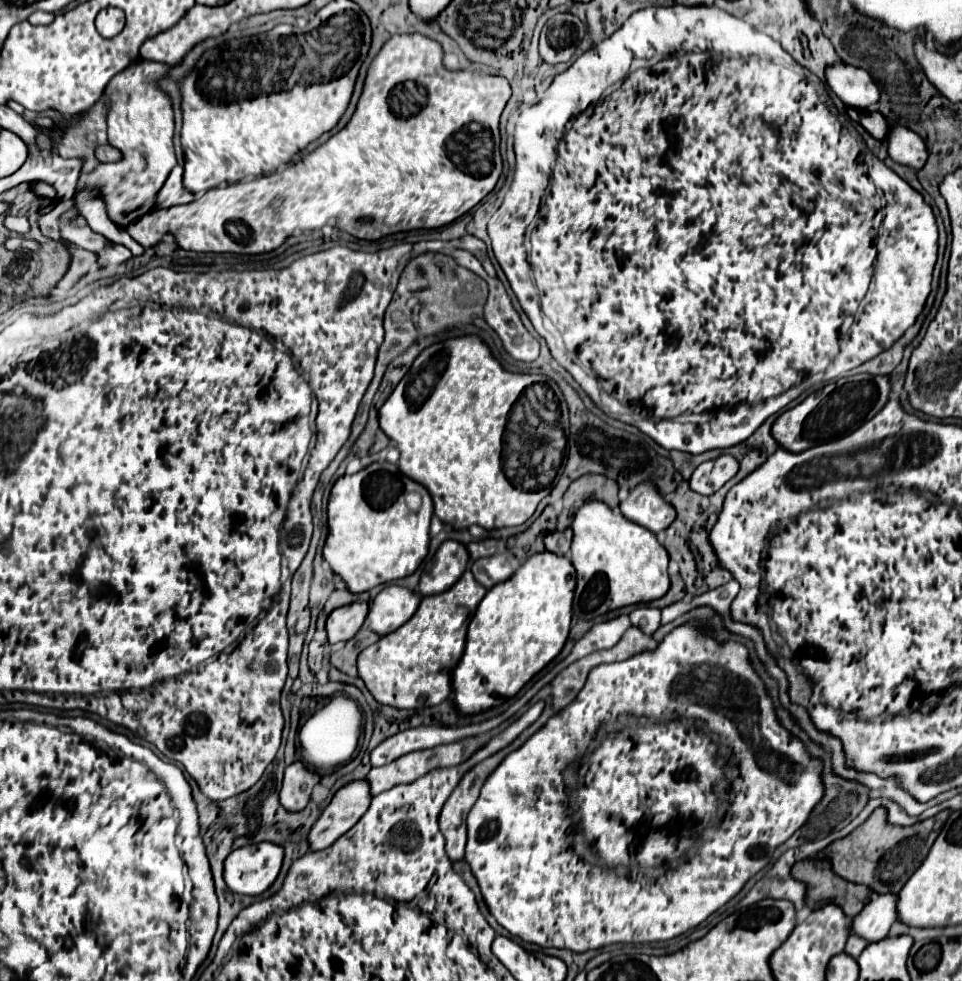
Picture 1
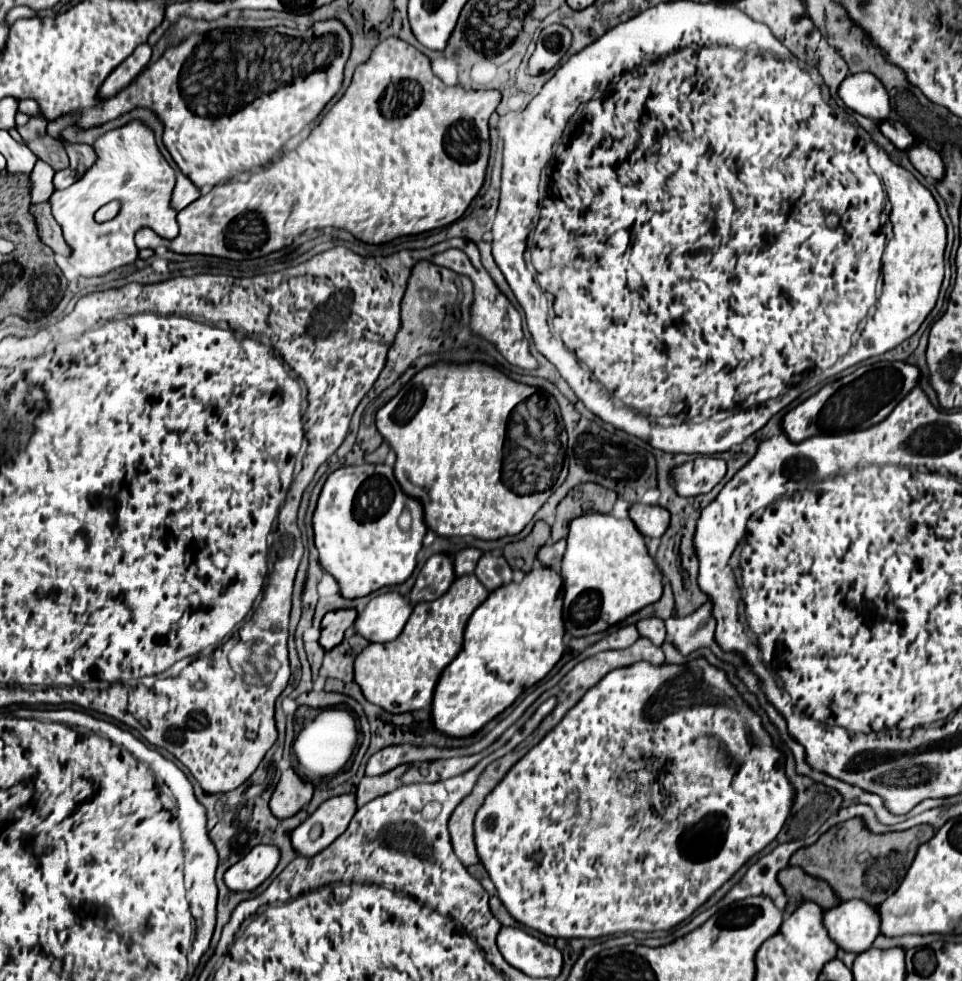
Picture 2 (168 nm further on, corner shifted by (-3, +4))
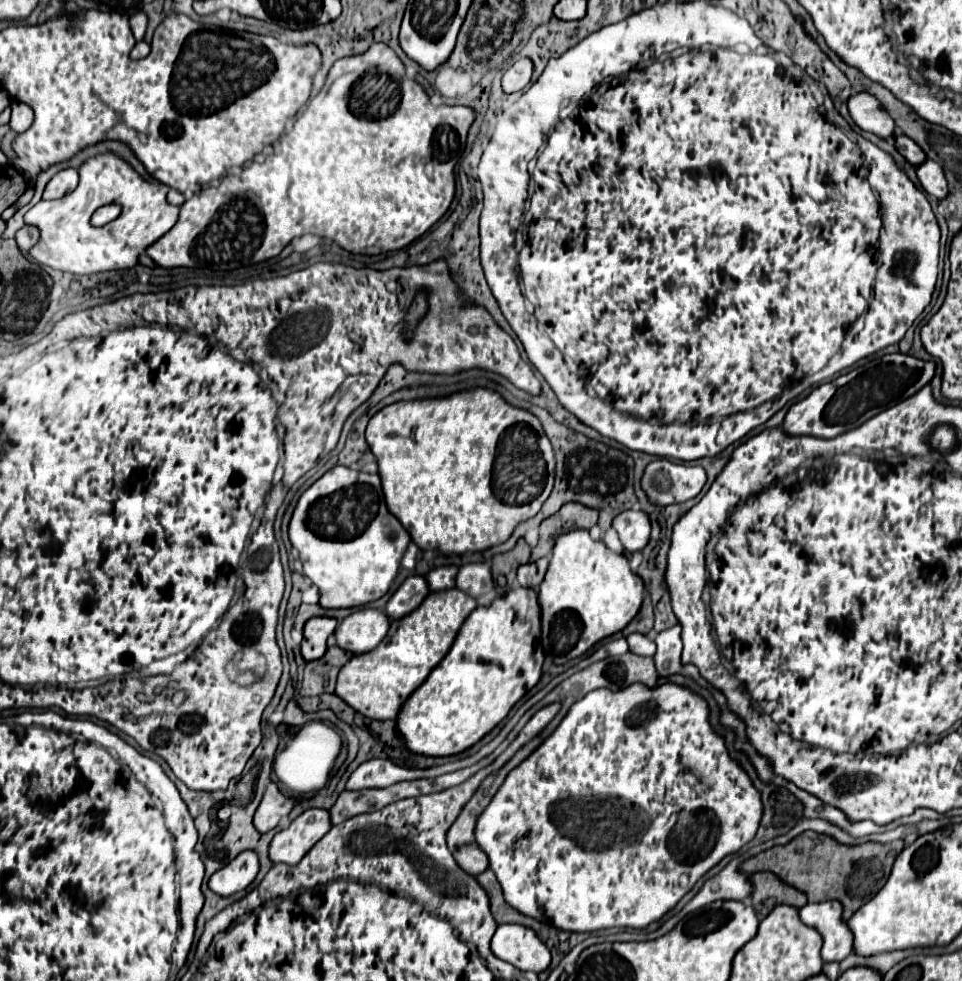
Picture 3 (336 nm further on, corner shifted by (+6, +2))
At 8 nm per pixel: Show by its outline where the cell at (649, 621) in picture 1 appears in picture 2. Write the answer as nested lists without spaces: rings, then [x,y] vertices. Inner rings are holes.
[[[650,617],[650,619],[642,619],[636,623],[640,635],[646,635],[656,647],[660,647],[666,641],[666,627],[664,621],[658,617]]]

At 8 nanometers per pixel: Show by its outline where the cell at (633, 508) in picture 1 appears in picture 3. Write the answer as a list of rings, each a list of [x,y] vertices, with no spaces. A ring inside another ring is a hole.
[[[623,511],[613,519],[613,527],[617,529],[619,539],[627,551],[643,549],[649,541],[651,521],[645,511]]]

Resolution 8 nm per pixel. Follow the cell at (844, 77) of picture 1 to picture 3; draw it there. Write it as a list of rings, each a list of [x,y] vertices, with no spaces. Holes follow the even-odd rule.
[[[861,91],[861,93],[851,95],[847,99],[847,107],[849,107],[851,119],[863,131],[875,133],[881,139],[893,137],[893,119],[889,117],[889,113],[885,113],[881,103],[871,93]]]

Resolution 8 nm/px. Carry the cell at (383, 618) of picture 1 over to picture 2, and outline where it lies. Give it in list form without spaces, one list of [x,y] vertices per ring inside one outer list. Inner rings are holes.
[[[388,591],[376,595],[366,605],[366,609],[354,621],[354,629],[370,643],[394,641],[402,633],[410,613],[412,613],[410,601],[396,591]]]

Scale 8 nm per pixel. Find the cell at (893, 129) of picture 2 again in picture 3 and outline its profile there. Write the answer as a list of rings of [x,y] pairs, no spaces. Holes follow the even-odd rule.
[[[895,135],[895,147],[911,165],[919,165],[925,161],[925,153],[921,151],[921,147],[905,135]]]

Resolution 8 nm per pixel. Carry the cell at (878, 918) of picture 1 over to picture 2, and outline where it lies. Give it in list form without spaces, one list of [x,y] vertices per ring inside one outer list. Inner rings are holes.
[[[850,899],[838,903],[838,907],[824,911],[824,927],[834,943],[854,955],[872,947],[880,933],[880,917],[876,907]]]

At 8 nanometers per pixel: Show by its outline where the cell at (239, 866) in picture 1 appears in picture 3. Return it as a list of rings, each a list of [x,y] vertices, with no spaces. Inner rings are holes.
[[[243,851],[237,859],[233,859],[229,865],[225,865],[225,869],[219,869],[217,873],[213,873],[213,877],[209,879],[209,887],[217,895],[227,897],[227,895],[243,891],[247,885],[251,885],[253,879],[257,877],[257,873],[259,873],[257,853]]]

